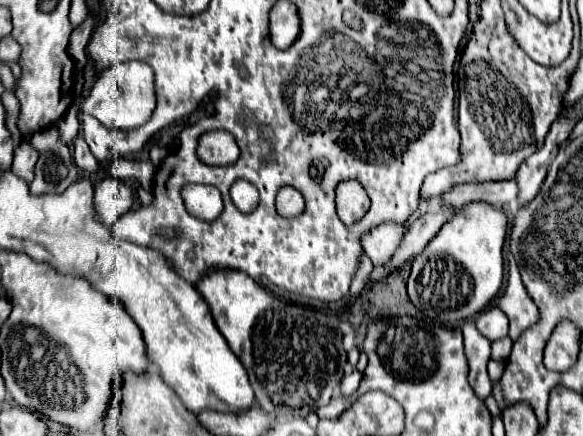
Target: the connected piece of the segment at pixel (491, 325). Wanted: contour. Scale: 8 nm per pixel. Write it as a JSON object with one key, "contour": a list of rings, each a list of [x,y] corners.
{"contour":[[[493,306],[487,312],[481,312],[477,316],[477,326],[479,326],[479,332],[487,334],[487,338],[493,342],[493,340],[499,340],[499,338],[507,336],[509,318],[497,306]]]}

